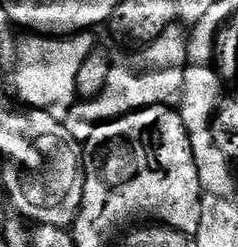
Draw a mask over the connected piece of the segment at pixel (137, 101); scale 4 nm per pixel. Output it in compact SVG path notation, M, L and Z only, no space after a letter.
M172 24L152 44L141 51L131 52L134 54L127 61L115 60L108 71L108 83L104 83L104 91L95 97L79 100L68 111L64 124L70 138L75 143L85 143L92 131L106 121L114 121L153 105L177 106L182 99L182 84L188 64L188 37L182 32L184 29L181 24Z

